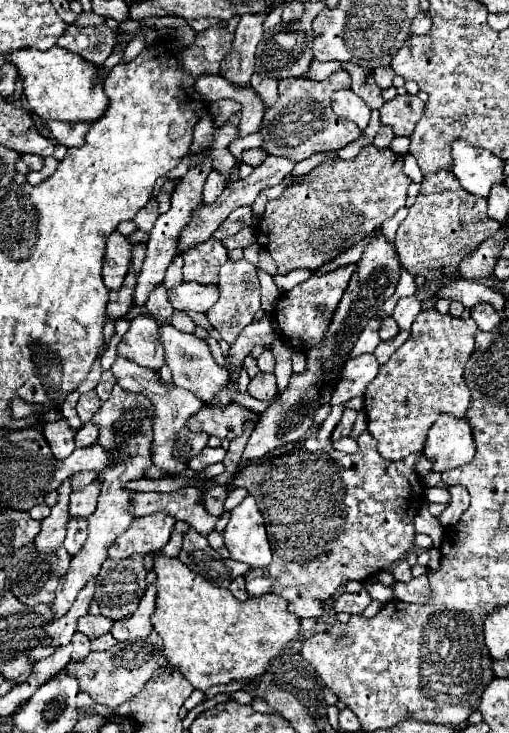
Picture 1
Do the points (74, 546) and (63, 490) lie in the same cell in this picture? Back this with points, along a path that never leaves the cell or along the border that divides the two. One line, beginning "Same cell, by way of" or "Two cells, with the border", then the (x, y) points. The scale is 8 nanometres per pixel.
Two cells, with the border (63, 546), (64, 539), (66, 538), (67, 533), (67, 524), (71, 518)

